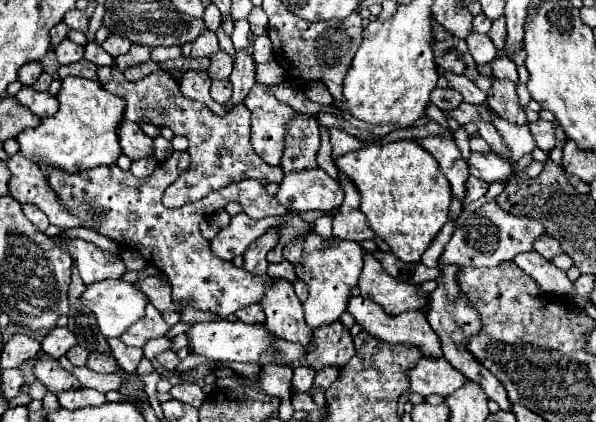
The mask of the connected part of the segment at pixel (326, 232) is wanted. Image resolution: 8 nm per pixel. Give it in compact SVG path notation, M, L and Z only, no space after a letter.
M327 215L319 217L319 219L313 223L313 229L315 229L315 233L319 233L321 237L331 237L331 217L327 217Z

